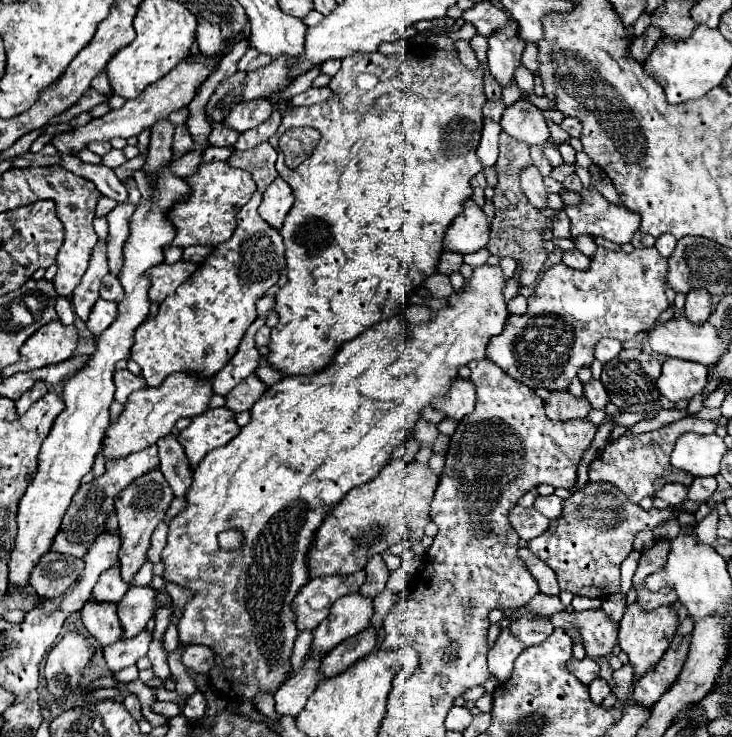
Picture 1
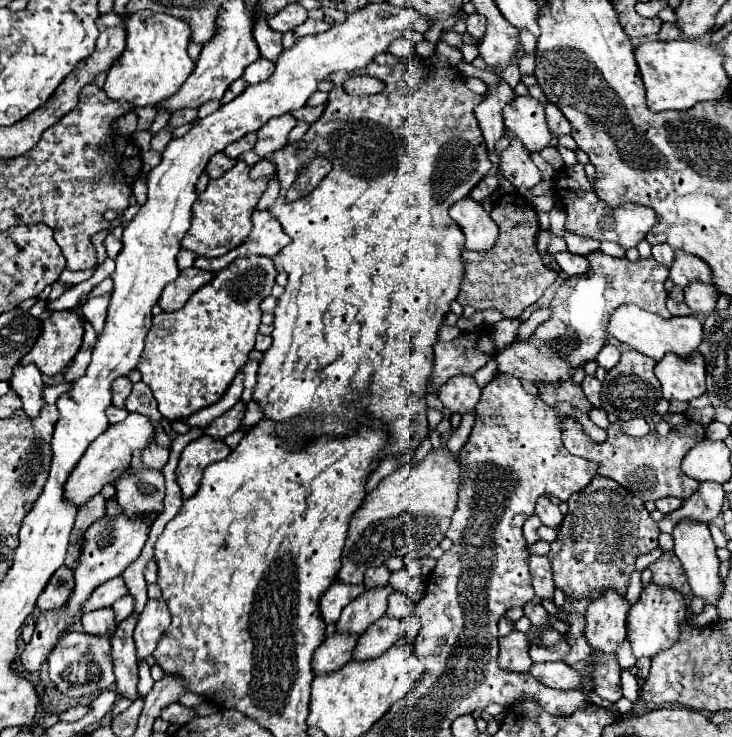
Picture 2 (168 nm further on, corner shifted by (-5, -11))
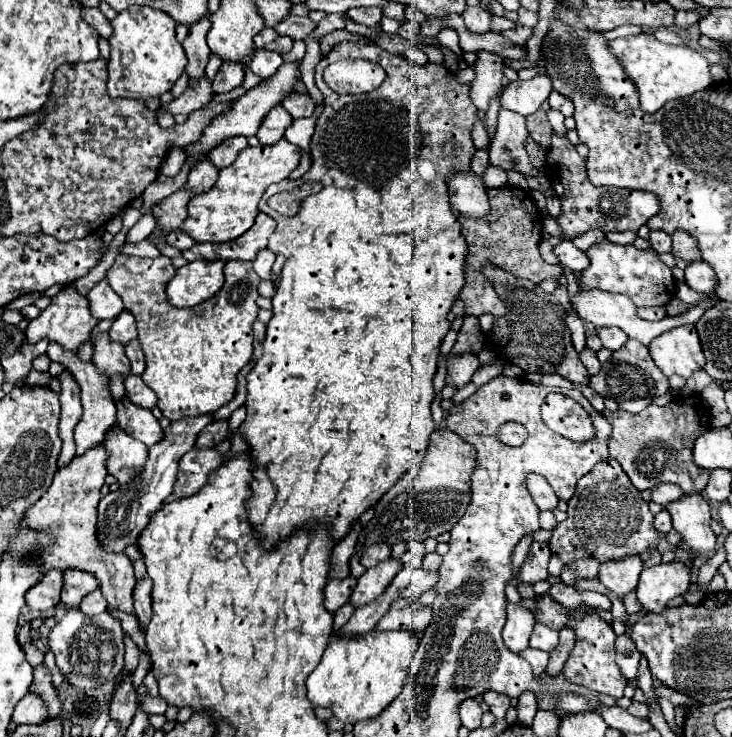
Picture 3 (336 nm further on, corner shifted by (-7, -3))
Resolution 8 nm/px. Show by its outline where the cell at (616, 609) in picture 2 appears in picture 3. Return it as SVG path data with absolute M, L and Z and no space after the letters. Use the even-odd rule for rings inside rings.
M639 555L625 557L621 561L607 561L599 569L599 581L619 599L631 593L639 583L639 573L643 571L643 561Z

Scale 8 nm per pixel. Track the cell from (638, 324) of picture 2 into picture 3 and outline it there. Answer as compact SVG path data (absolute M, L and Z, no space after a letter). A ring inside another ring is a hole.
M593 289L593 291L579 291L579 293L573 297L573 307L577 309L577 313L579 313L579 317L581 317L583 321L593 323L595 327L619 327L621 331L627 333L627 337L637 339L637 341L641 341L643 345L649 345L657 335L661 335L661 333L665 333L665 331L671 331L673 327L697 325L699 317L705 313L705 309L709 309L709 305L695 305L695 307L691 307L687 313L681 313L681 315L675 315L675 317L667 315L667 317L663 317L663 319L659 319L659 321L647 321L647 319L641 319L641 317L637 315L637 307L635 307L635 303L633 303L629 297L619 295L619 293L597 291L597 289Z

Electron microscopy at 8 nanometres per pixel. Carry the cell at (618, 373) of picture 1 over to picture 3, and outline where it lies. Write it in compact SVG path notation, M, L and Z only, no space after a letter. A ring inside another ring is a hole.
M629 339L621 351L615 351L607 363L601 365L599 375L593 375L589 381L589 387L597 391L605 399L615 399L621 409L629 413L639 413L647 405L653 403L655 397L665 395L669 391L669 381L667 377L655 367L649 349L643 343L637 343Z

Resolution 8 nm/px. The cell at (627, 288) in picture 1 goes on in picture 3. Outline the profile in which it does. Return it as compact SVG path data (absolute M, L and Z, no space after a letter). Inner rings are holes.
M607 239L595 243L589 251L591 265L581 273L579 277L579 289L591 291L615 291L632 297L638 308L651 307L651 305L667 305L675 297L675 279L671 275L671 269L659 259L659 255L653 249L637 249L633 245L615 245Z

